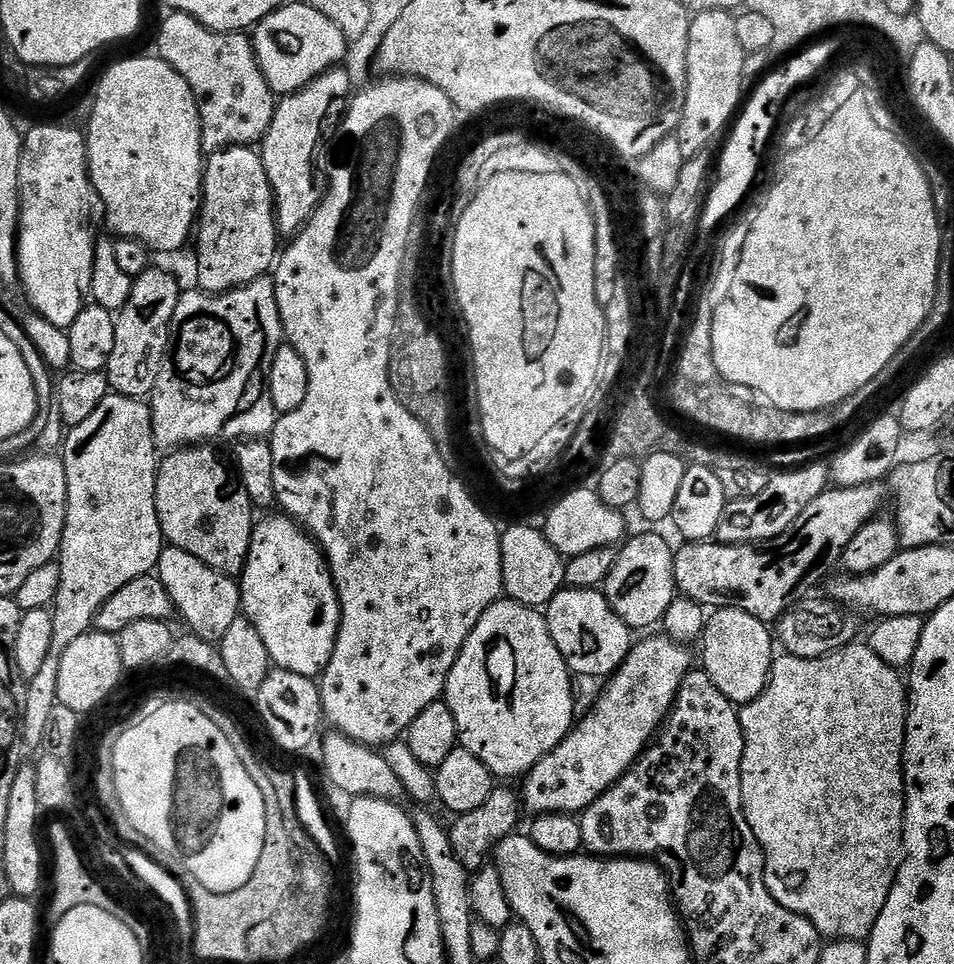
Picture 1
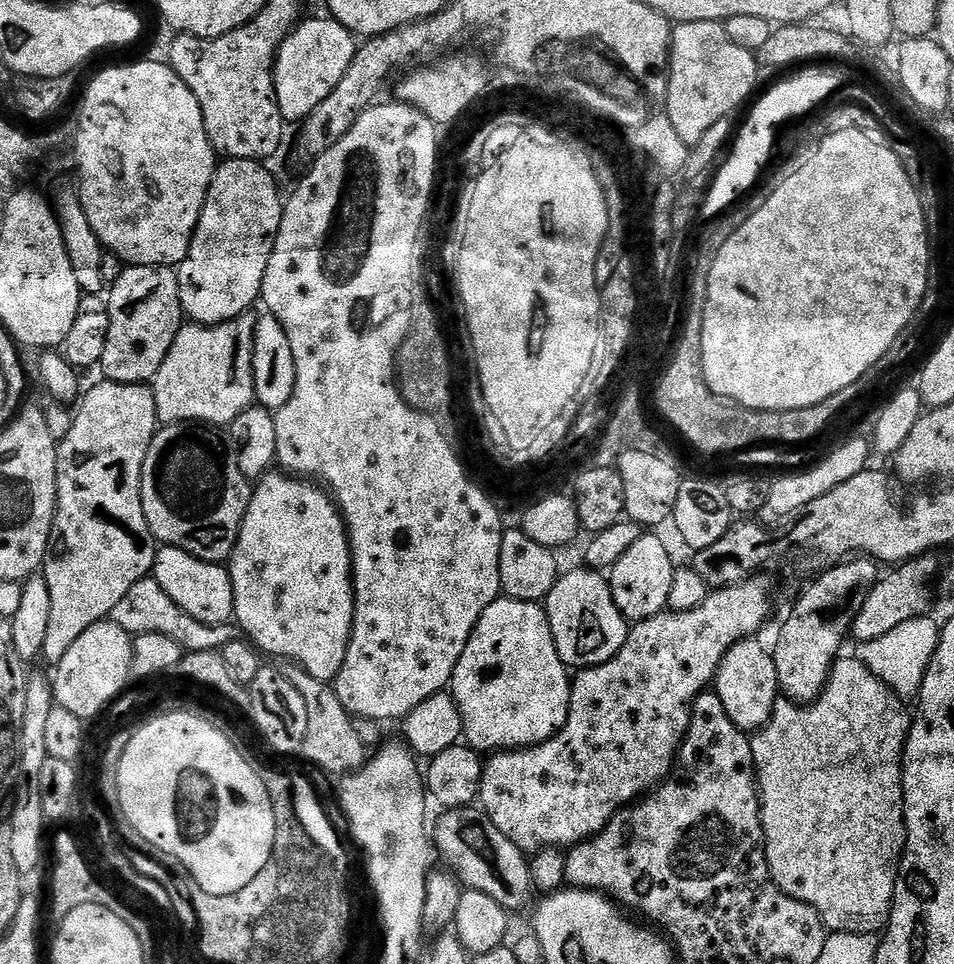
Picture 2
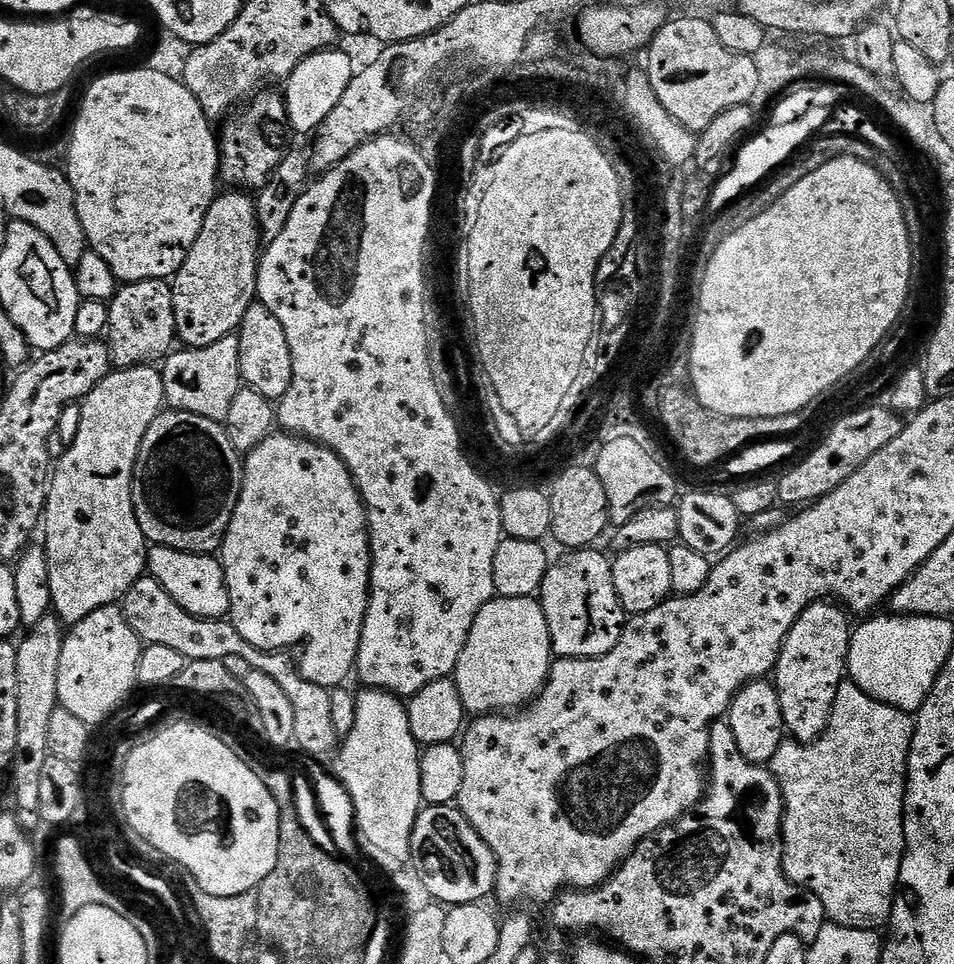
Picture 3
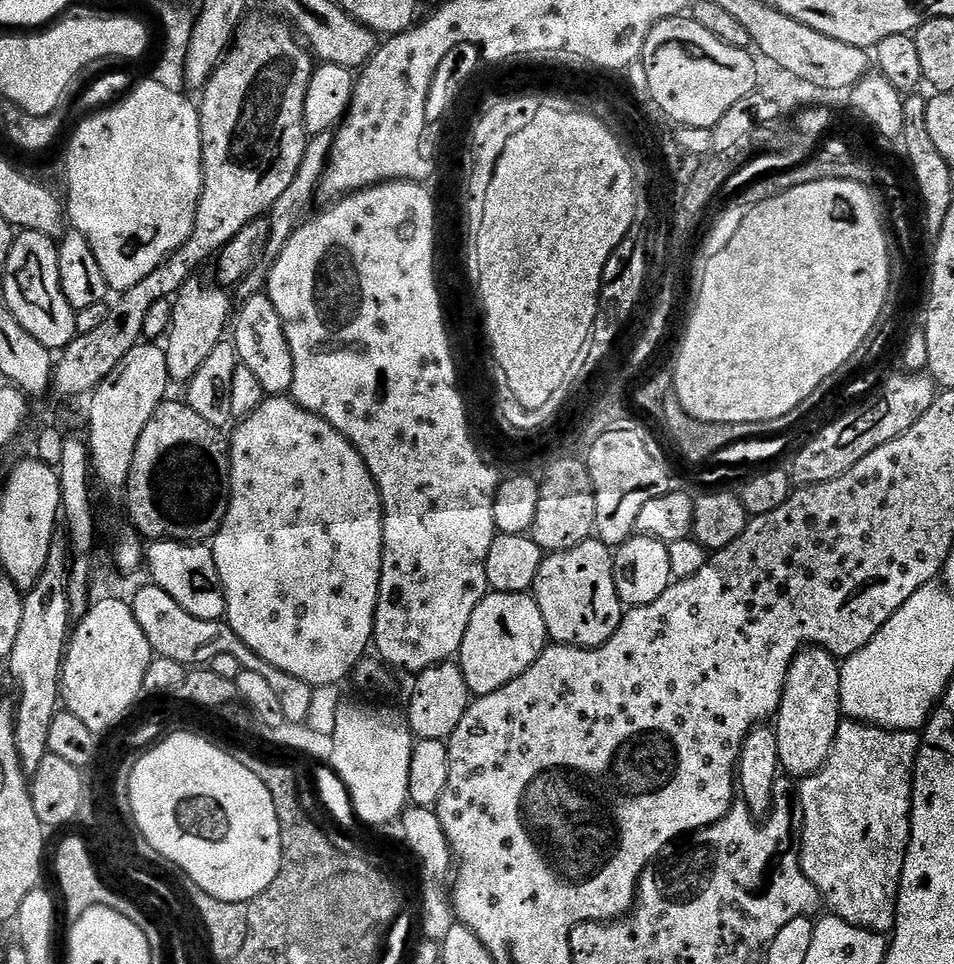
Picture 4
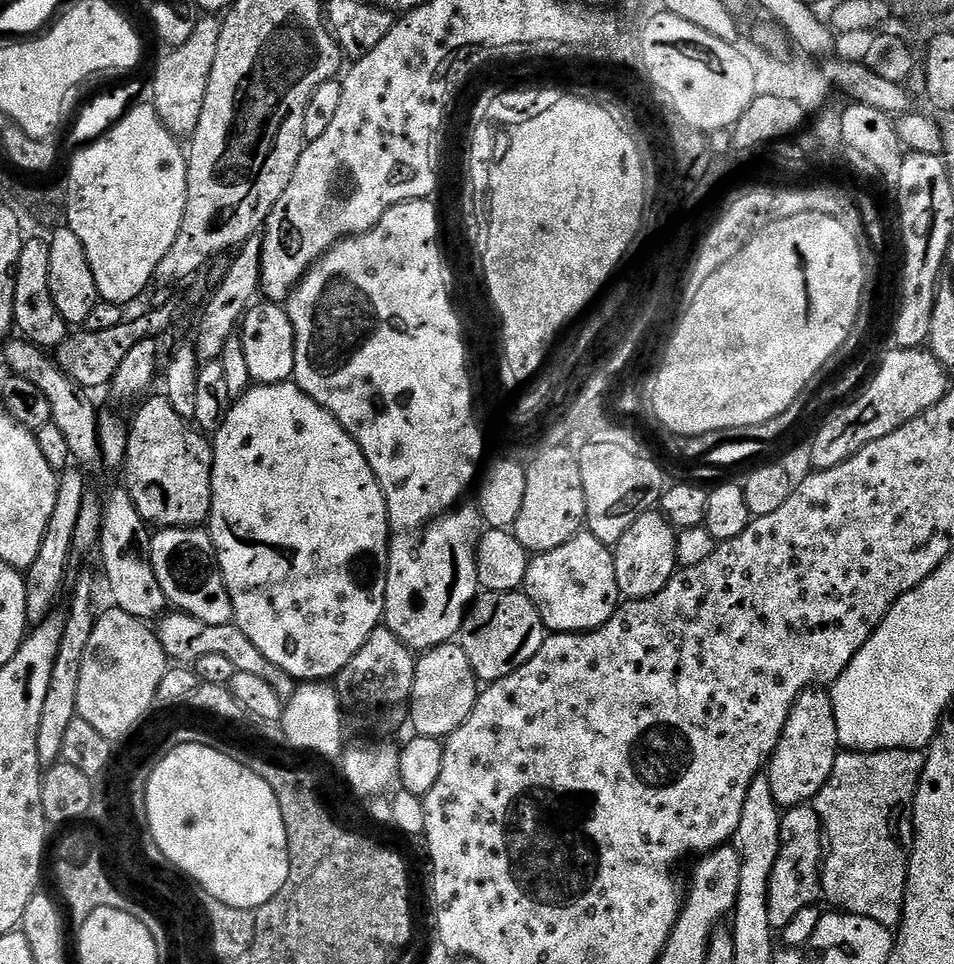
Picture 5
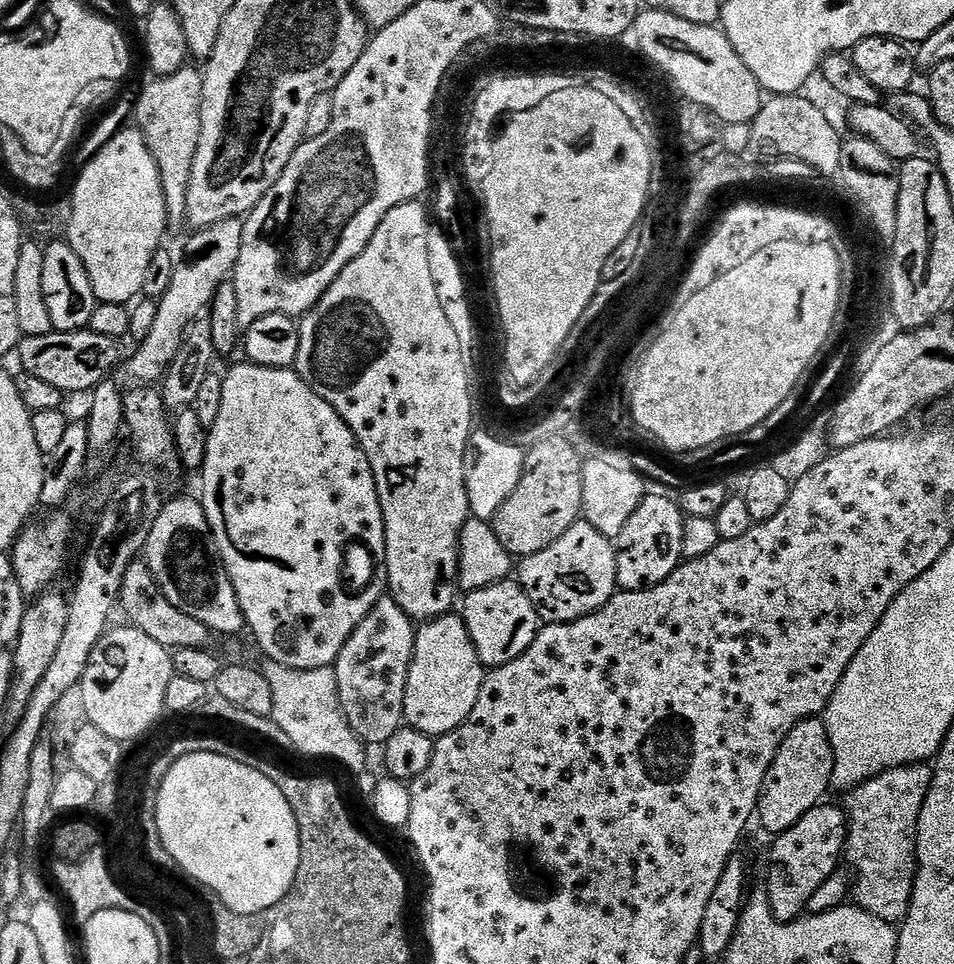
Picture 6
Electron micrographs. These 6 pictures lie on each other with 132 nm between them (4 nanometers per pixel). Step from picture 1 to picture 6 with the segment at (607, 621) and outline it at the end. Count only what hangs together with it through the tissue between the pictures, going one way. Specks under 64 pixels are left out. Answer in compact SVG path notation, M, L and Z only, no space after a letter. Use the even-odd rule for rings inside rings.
M581 518L558 542L546 550L523 557L518 564L520 589L530 598L538 618L544 624L565 624L594 614L616 595L616 545L609 537L598 534L594 526Z

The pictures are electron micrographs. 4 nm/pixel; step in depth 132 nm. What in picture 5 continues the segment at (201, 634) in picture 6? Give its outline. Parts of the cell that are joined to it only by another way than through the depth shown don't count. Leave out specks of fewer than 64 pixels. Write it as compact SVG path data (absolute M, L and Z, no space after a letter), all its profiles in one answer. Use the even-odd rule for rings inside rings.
M117 486L108 497L103 497L104 517L100 527L98 553L104 559L104 576L108 579L111 603L117 608L134 614L134 618L145 622L155 621L164 615L169 607L166 594L154 574L154 566L149 559L152 551L152 536L149 525L138 514L127 488Z

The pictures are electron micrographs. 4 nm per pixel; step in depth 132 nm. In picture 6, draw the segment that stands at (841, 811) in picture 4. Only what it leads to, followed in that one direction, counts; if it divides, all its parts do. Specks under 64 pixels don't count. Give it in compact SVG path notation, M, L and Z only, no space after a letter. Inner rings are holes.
M928 762L898 766L847 793L846 857L849 864L847 867L854 873L851 895L855 907L893 926L899 925L906 918L914 894L916 831L926 794L932 785L932 769L933 765Z

